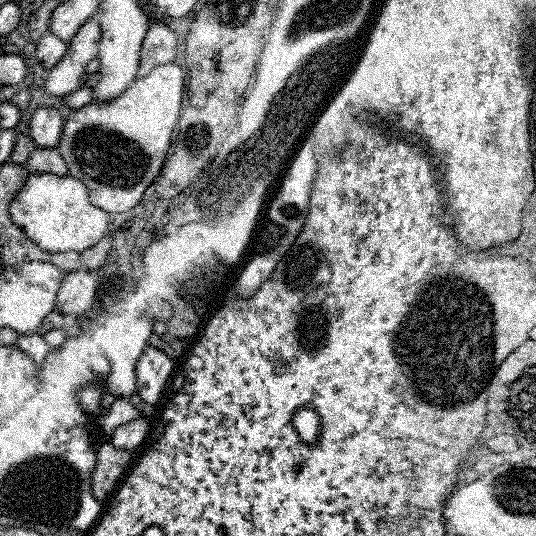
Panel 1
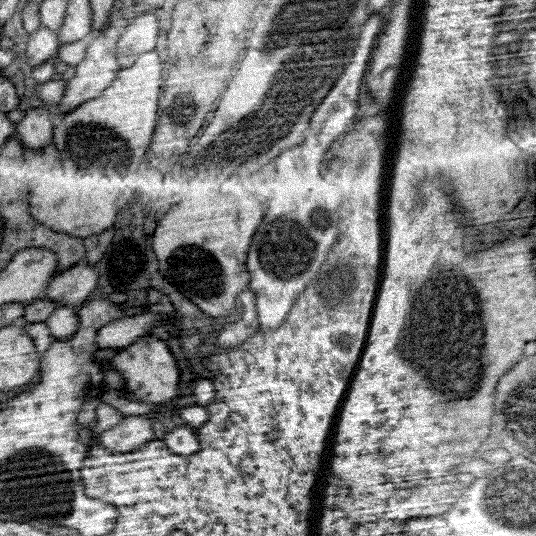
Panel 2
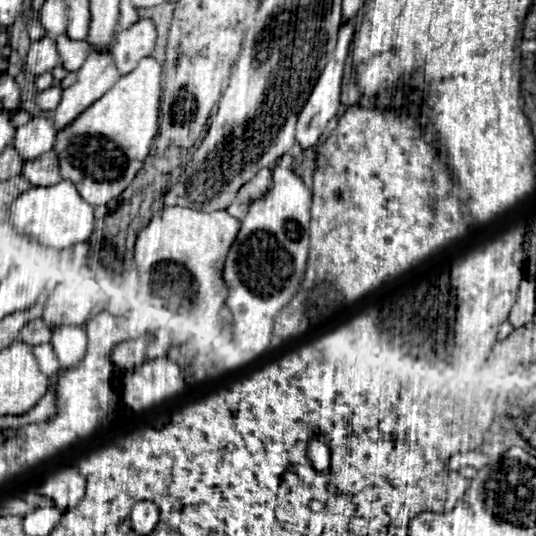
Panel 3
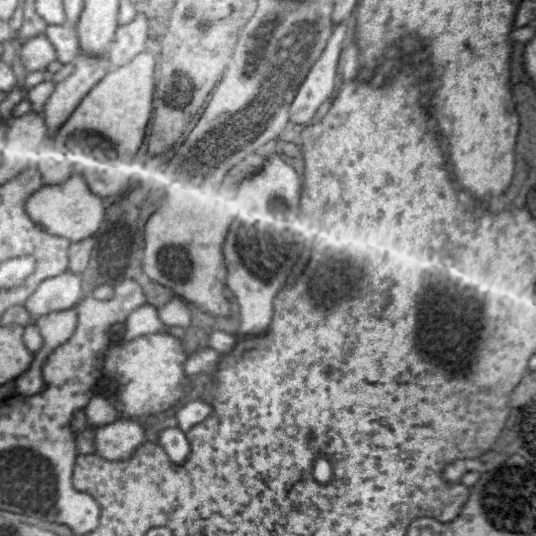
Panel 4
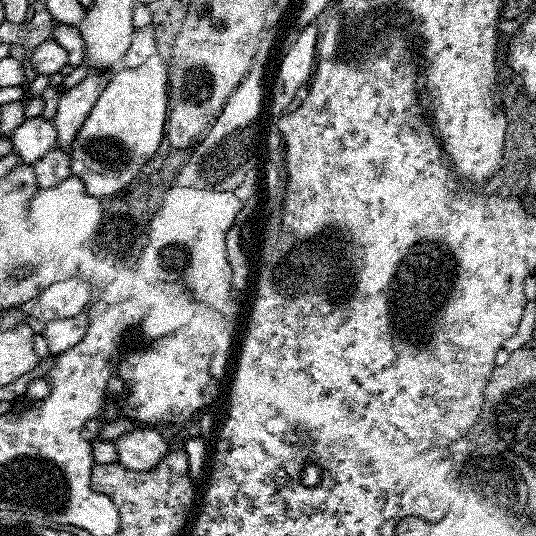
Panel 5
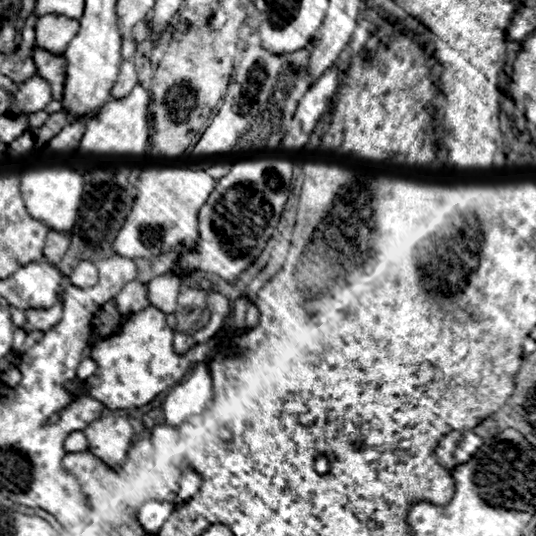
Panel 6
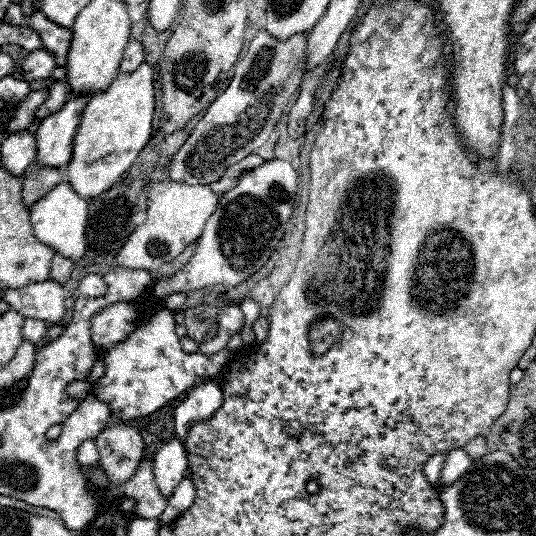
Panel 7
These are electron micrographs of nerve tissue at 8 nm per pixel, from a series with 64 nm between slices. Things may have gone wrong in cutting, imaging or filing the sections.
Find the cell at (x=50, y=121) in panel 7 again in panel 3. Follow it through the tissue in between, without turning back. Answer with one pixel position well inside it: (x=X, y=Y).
(x=99, y=72)

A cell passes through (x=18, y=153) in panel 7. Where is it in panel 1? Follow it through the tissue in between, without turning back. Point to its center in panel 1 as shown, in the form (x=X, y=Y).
(x=46, y=129)

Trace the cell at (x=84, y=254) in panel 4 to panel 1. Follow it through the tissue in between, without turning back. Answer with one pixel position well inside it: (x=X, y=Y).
(x=93, y=259)

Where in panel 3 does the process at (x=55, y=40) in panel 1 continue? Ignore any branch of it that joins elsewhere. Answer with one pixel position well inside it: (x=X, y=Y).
(x=44, y=57)

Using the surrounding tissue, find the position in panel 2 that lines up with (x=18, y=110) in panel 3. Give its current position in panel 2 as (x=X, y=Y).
(x=16, y=105)

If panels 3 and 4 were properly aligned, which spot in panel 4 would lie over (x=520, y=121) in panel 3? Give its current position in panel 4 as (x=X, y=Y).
(x=510, y=103)

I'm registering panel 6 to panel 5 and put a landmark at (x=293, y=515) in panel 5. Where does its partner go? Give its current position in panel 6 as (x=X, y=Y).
(x=306, y=499)

